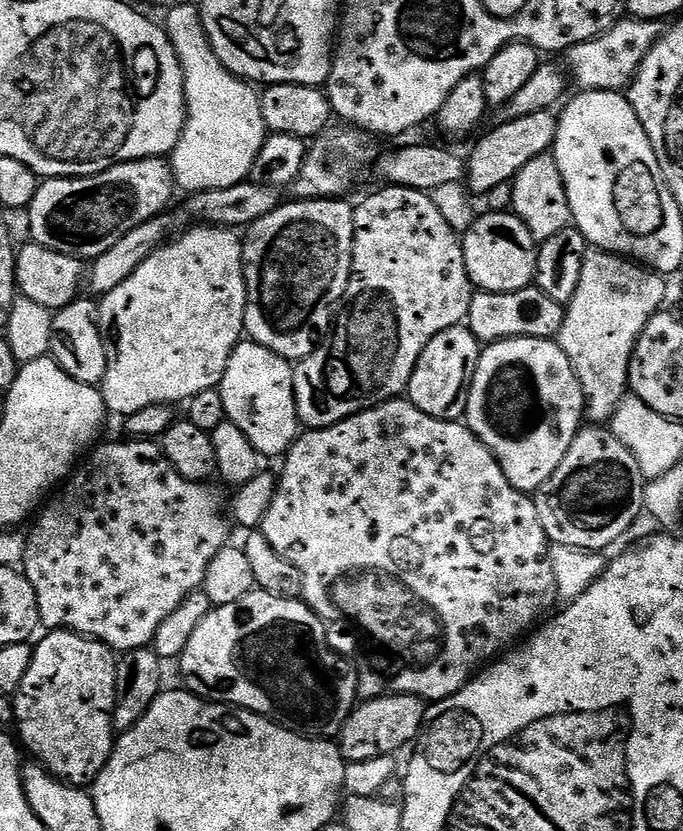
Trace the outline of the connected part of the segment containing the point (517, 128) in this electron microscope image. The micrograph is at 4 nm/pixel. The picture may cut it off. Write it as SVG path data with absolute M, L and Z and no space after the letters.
M551 111L526 114L516 120L497 123L493 132L488 132L466 156L466 187L473 197L483 198L494 186L502 186L513 180L534 158L545 155L556 142L557 117Z

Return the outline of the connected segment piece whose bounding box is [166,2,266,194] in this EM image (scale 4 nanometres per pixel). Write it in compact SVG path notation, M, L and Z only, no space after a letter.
M182 2L176 8L167 9L166 16L168 16L168 24L166 23L168 41L174 46L176 56L180 60L180 68L184 71L184 97L188 107L188 117L184 120L184 133L180 136L178 146L170 153L176 187L183 191L185 188L185 193L195 194L245 183L253 175L258 150L262 150L266 135L260 109L261 93L255 92L252 89L255 87L249 81L240 79L222 66L222 62L214 54L212 43L208 41L208 35L204 32L200 9L195 3Z

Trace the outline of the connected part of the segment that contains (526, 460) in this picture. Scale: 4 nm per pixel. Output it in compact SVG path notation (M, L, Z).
M523 336L517 340L500 340L481 351L478 370L470 386L466 423L495 454L506 478L518 491L535 494L552 477L562 458L566 458L566 450L570 450L579 434L585 416L582 386L555 339L539 340Z

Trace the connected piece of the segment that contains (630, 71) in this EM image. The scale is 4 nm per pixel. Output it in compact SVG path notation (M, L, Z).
M622 18L609 32L603 32L601 36L596 36L593 40L587 40L568 49L566 53L567 71L575 87L580 90L618 92L627 89L636 76L636 71L642 66L646 54L661 35L661 25L655 20Z

